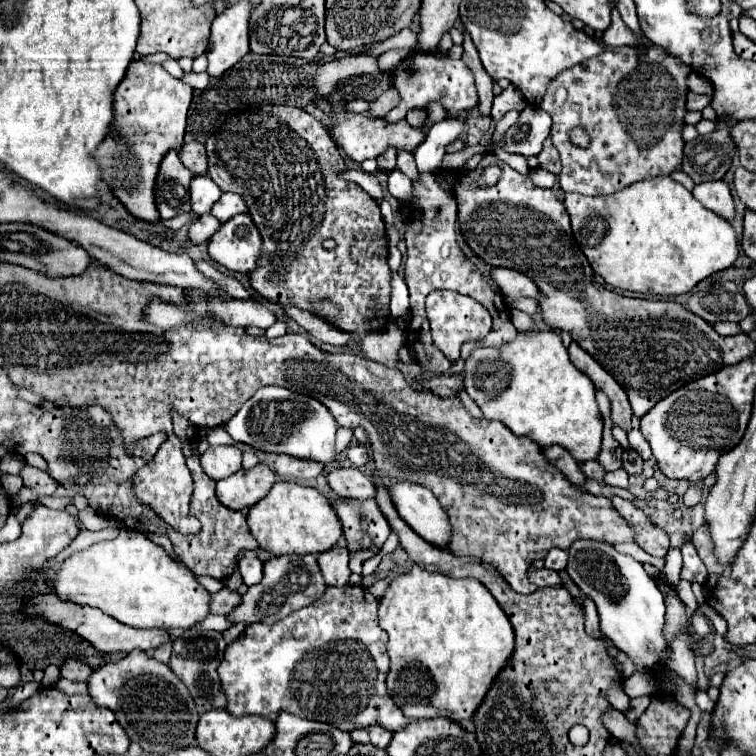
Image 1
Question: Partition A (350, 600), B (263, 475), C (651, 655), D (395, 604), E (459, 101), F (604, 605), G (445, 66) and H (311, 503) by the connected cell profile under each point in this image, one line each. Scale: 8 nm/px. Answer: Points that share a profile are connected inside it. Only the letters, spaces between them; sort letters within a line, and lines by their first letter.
A
B
C F
D
E G
H

